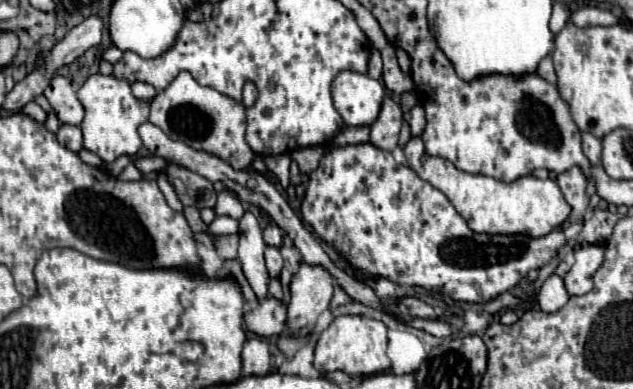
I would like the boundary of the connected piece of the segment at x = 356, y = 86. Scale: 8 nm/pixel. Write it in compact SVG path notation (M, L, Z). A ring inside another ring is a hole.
M340 72L332 84L332 96L344 124L370 126L380 114L386 90L368 74Z

